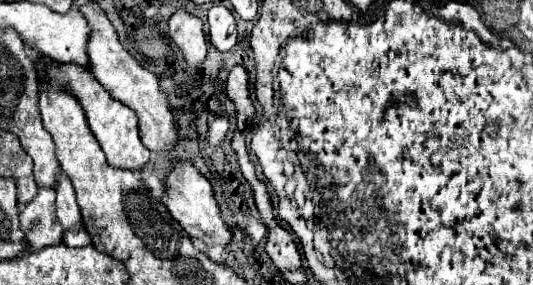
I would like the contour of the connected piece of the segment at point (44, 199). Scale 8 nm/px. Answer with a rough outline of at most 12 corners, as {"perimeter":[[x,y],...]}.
{"perimeter":[[39,188],[25,206],[19,228],[25,252],[61,242],[55,190]]}

